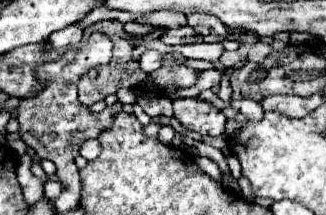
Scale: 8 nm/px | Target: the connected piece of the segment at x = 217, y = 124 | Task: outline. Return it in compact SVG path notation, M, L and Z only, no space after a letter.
M178 98L174 100L174 118L190 132L220 136L224 134L226 116L208 102L196 98Z

